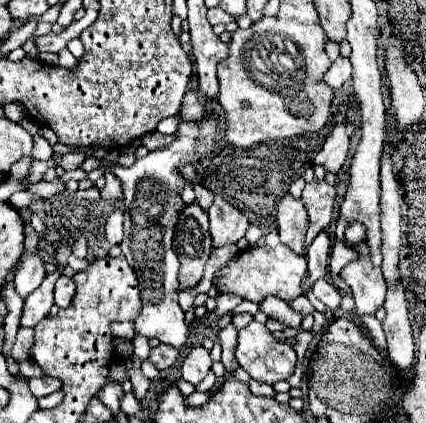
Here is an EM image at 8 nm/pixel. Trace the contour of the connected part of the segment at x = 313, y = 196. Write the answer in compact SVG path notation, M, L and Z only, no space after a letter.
M313 180L303 188L301 200L309 214L309 230L305 238L305 250L307 250L313 238L333 222L337 194L335 194L335 188L329 186L325 180L323 182Z

